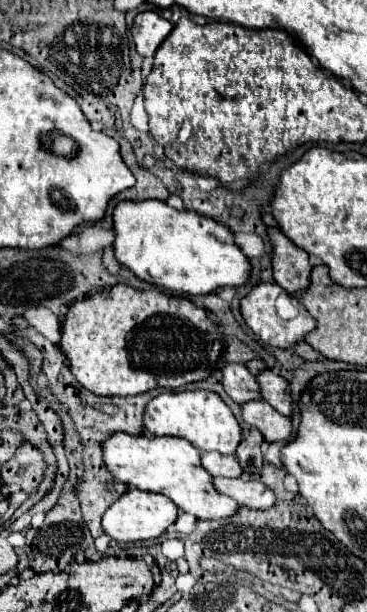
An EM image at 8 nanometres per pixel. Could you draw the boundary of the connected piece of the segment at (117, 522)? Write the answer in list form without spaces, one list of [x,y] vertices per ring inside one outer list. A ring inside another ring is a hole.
[[[129,488],[117,502],[109,506],[103,516],[103,530],[117,542],[135,542],[161,536],[179,516],[179,508],[163,494],[143,492],[139,488]]]

